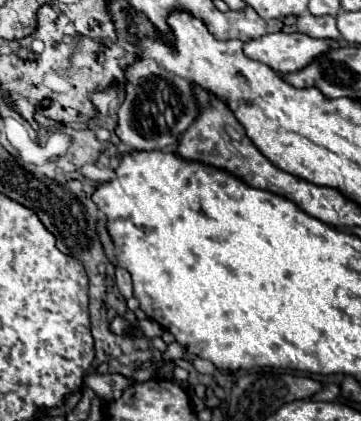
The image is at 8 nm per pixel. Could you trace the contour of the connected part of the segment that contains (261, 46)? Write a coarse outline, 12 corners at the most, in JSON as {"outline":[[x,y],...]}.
{"outline":[[273,32],[243,52],[275,72],[299,72],[335,40]]}

